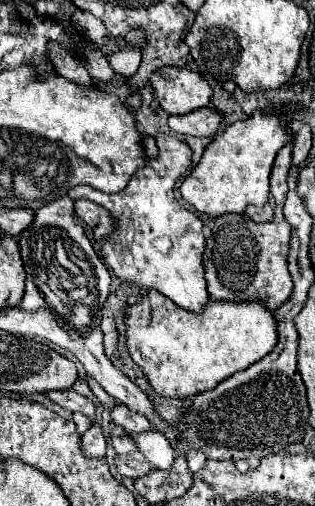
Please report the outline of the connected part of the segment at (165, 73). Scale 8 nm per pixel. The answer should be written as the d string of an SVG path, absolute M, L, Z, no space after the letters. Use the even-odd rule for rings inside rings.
M165 66L151 74L153 98L167 114L189 114L209 106L213 96L211 86L193 70Z

